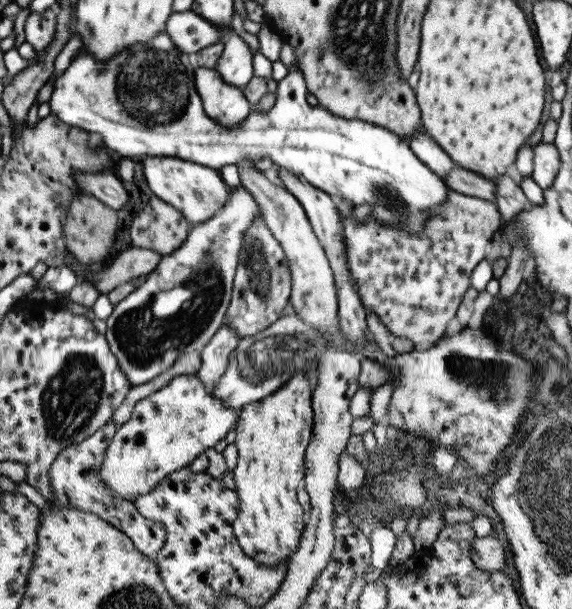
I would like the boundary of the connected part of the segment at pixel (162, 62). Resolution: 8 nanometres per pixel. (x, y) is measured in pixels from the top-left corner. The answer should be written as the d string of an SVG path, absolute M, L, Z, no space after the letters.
M159 31L152 44L143 42L143 45L131 45L131 47L119 51L115 57L105 59L105 63L99 63L99 59L93 59L91 55L75 55L69 62L69 66L61 74L58 74L55 77L55 80L51 83L53 90L51 91L51 97L49 97L49 100L46 103L49 106L50 113L54 117L57 117L57 120L60 120L61 123L68 127L77 127L78 129L91 133L96 137L100 137L100 140L105 144L105 148L111 151L117 158L136 157L137 159L140 159L145 156L175 157L176 159L189 161L213 171L219 171L220 168L225 166L237 167L237 165L242 162L256 162L263 159L263 157L267 157L271 160L271 164L274 168L279 167L286 170L289 174L293 175L293 177L297 177L301 183L309 183L309 185L312 185L315 189L327 193L327 195L333 200L338 198L343 201L343 199L345 199L345 201L349 203L349 207L359 207L359 205L363 205L363 203L365 203L365 205L371 205L371 212L368 215L371 215L375 221L379 221L381 226L400 228L403 232L406 232L407 234L410 233L411 236L417 236L422 233L422 230L426 225L425 221L427 221L429 211L435 209L435 207L439 207L439 205L447 199L448 188L444 184L444 180L439 178L437 174L432 173L421 161L419 161L419 159L417 159L410 150L407 141L394 135L387 129L379 128L359 120L341 119L340 117L337 117L337 115L332 115L319 106L313 107L308 105L303 76L298 69L295 69L295 67L289 65L289 67L287 67L286 75L276 82L279 85L279 88L275 93L275 104L269 109L269 111L265 111L265 113L257 113L257 111L254 111L254 109L251 108L248 112L248 116L245 117L245 120L241 121L232 129L226 129L221 125L217 125L202 111L200 99L195 92L195 85L193 83L194 68L195 65L193 64L192 59L175 48L173 41L169 39L169 35L167 35L165 31Z

